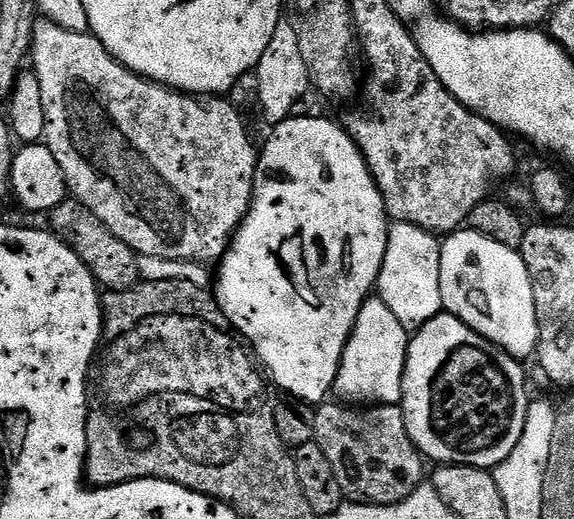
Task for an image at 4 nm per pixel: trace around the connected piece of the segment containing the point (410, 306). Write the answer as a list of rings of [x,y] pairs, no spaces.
[[[396,221],[387,231],[387,250],[377,282],[377,297],[408,331],[417,331],[429,319],[444,312],[441,299],[441,241],[416,225]]]

